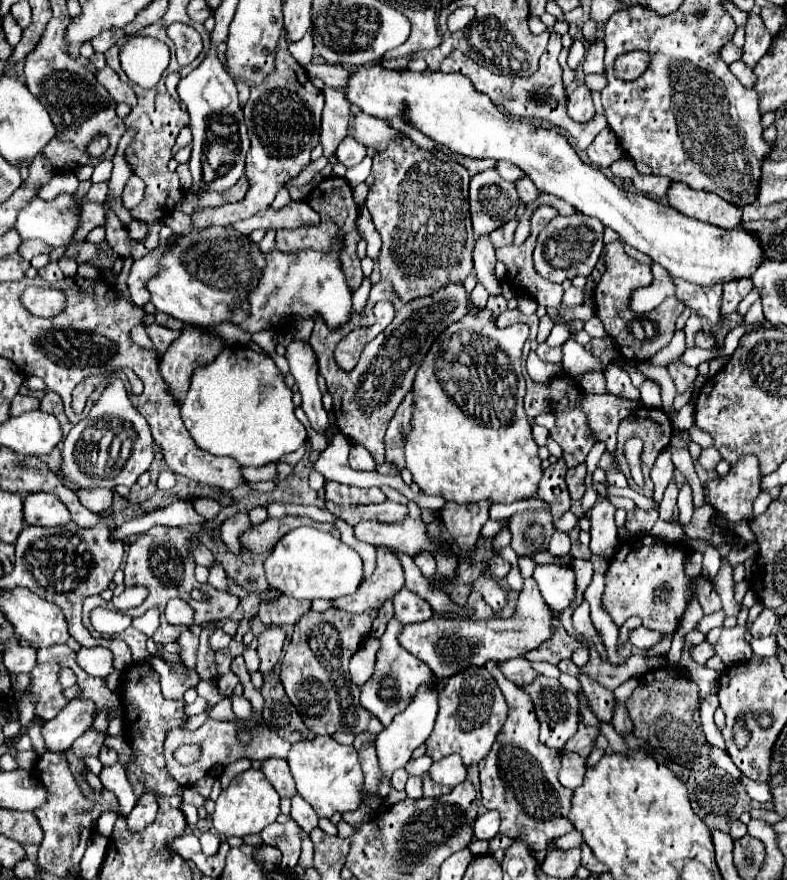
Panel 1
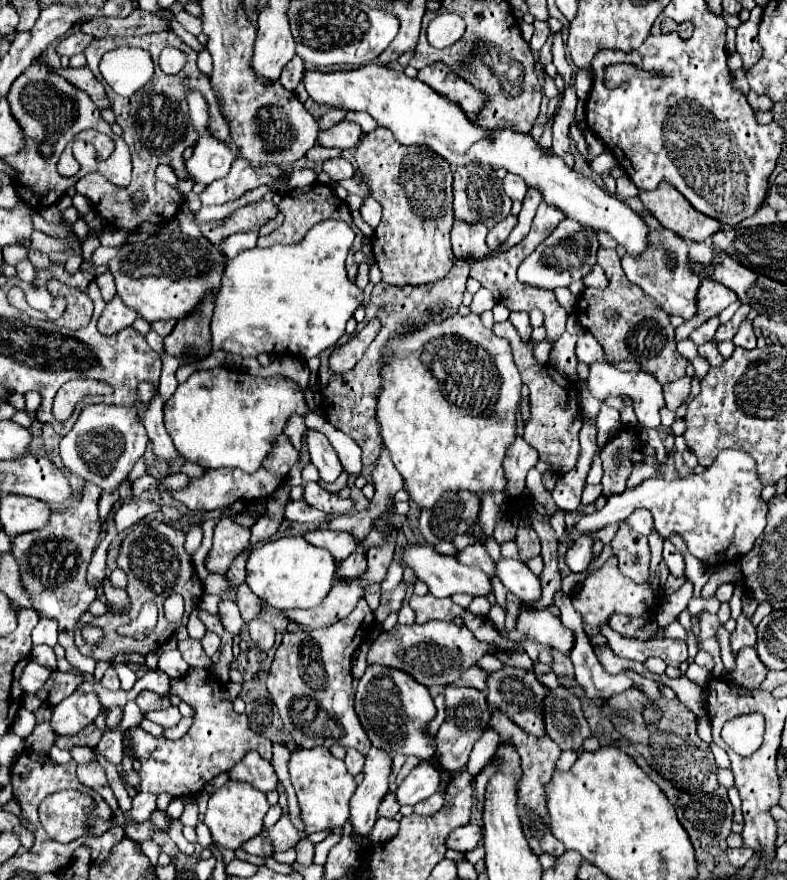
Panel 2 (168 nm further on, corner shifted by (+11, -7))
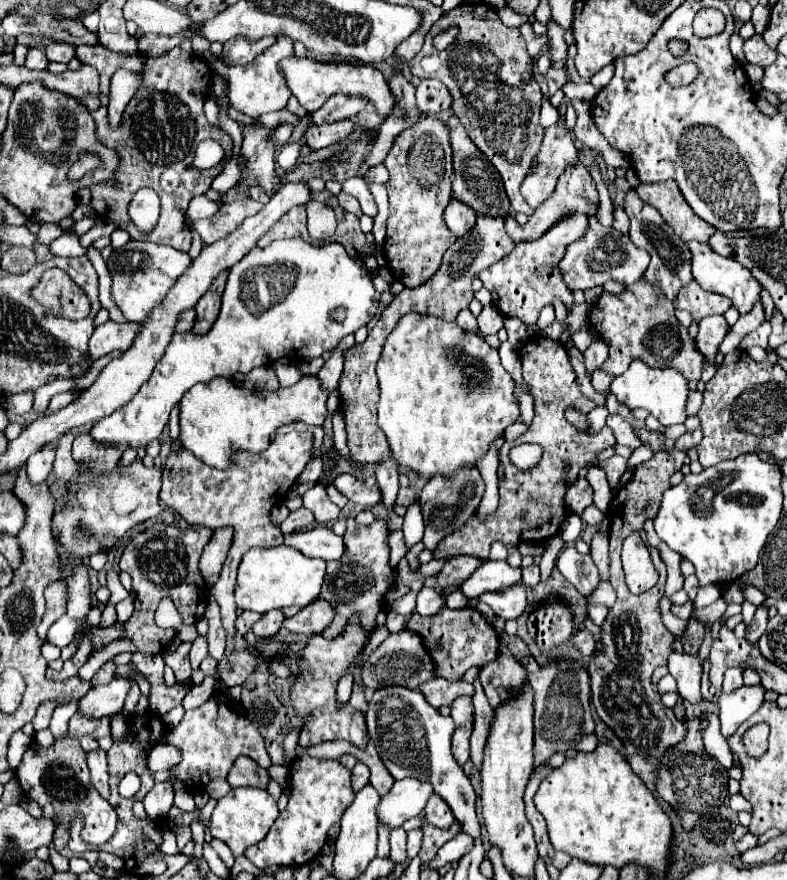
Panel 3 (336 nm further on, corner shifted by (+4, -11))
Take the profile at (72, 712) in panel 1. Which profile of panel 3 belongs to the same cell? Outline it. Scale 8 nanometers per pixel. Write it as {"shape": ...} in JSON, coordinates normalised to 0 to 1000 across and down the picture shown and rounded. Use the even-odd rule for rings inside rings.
{"shape":[[[144,770],[139,777],[118,780],[100,795],[100,809],[113,816],[144,814],[156,805],[164,782],[166,782],[164,773],[156,773],[156,770]]]}

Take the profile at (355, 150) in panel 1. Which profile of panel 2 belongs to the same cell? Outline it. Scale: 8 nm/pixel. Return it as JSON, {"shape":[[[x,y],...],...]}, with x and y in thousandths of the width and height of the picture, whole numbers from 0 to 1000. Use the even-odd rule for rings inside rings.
{"shape":[[[419,180],[412,184],[412,195],[422,202],[422,205],[437,205],[437,202],[447,202],[450,191],[442,182],[437,180]]]}

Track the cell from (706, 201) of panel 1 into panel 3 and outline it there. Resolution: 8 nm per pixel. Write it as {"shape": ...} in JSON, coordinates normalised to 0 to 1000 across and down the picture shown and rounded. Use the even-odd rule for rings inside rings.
{"shape":[[[853,205],[837,209],[812,209],[809,220],[817,230],[837,239],[837,243],[845,248],[845,252],[853,255],[853,259],[868,275],[898,275],[909,264],[903,255],[878,243],[878,236],[873,234],[873,230],[868,230],[868,220],[863,220],[860,209]]]}

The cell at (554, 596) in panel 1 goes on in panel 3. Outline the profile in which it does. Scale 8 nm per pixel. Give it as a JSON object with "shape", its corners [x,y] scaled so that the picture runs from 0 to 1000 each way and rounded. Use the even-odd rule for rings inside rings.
{"shape":[[[619,636],[604,645],[604,650],[583,666],[593,680],[609,680],[616,673],[634,673],[662,661],[662,648],[649,645],[644,639]]]}

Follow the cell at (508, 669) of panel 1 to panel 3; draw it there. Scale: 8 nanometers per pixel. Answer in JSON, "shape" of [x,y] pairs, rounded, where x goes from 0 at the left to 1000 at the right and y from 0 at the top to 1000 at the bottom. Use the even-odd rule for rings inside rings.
{"shape":[[[550,770],[548,775],[537,775],[537,780],[530,780],[530,784],[540,791],[540,795],[550,802],[571,802],[578,793],[583,791],[598,791],[601,780],[596,775],[581,773],[581,775],[568,775],[563,770]]]}

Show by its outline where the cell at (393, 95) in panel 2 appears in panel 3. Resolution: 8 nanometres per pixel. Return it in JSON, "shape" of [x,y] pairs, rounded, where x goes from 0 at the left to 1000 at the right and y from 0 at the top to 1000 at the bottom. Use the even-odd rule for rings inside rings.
{"shape":[[[370,64],[362,66],[362,70],[355,73],[355,80],[360,82],[360,89],[365,93],[365,100],[370,102],[370,107],[380,114],[380,118],[390,125],[390,127],[400,127],[405,125],[405,120],[413,118],[413,114],[423,107],[443,107],[443,109],[466,109],[466,114],[476,120],[476,125],[482,127],[488,135],[494,133],[501,123],[502,114],[497,109],[497,102],[490,93],[487,84],[474,77],[474,75],[454,75],[454,73],[416,73],[416,70],[400,70],[395,66],[380,66],[380,64]]]}

